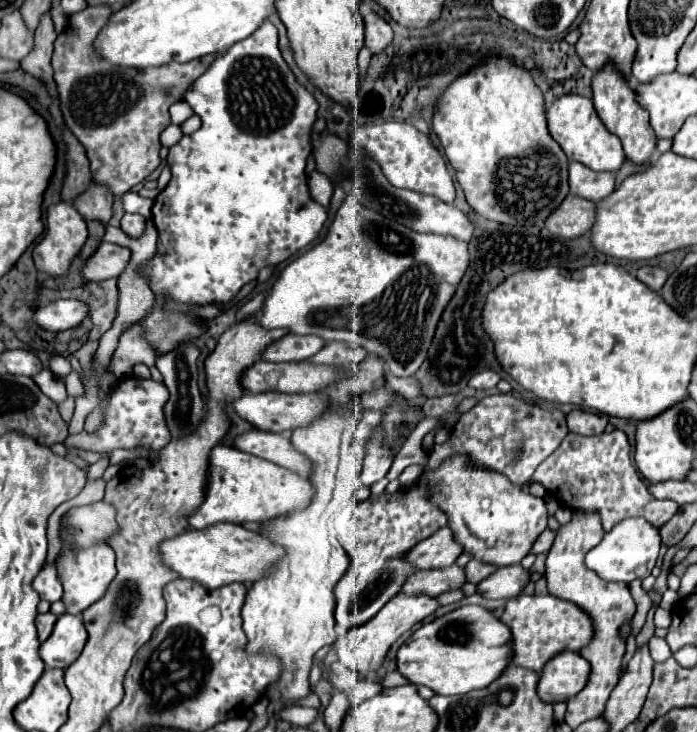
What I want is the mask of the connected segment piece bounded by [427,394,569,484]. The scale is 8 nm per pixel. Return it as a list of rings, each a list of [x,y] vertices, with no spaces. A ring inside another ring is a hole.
[[[511,394],[485,396],[473,410],[463,414],[451,428],[451,436],[443,444],[435,444],[429,454],[429,470],[453,456],[465,456],[477,468],[493,470],[507,476],[513,484],[525,484],[535,468],[561,444],[567,434],[565,414],[561,410],[545,410],[531,406]]]

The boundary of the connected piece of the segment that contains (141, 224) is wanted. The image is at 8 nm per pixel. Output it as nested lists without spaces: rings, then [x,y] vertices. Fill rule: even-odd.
[[[125,214],[121,218],[121,230],[129,236],[141,236],[145,230],[145,218],[141,214]]]

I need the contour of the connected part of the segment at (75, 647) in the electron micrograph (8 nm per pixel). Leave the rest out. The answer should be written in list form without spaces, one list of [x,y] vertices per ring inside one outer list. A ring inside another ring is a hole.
[[[61,614],[49,640],[45,640],[39,646],[39,656],[47,668],[65,670],[79,658],[85,642],[87,642],[87,630],[83,626],[81,616]]]

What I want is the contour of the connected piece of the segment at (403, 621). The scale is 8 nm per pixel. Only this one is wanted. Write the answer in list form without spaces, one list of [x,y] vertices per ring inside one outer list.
[[[397,594],[393,600],[389,600],[379,612],[377,616],[373,616],[369,622],[359,624],[355,628],[349,630],[347,634],[347,642],[351,646],[351,662],[349,668],[359,676],[365,678],[367,674],[371,674],[375,668],[381,666],[387,650],[391,648],[391,644],[405,634],[407,630],[411,630],[417,622],[425,620],[429,614],[433,614],[439,608],[439,602],[431,596],[425,594]]]

